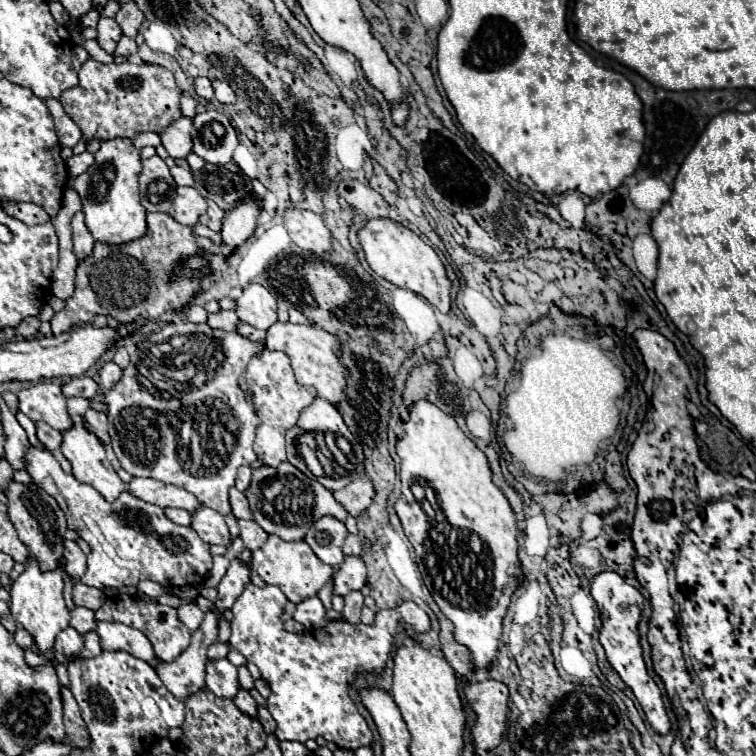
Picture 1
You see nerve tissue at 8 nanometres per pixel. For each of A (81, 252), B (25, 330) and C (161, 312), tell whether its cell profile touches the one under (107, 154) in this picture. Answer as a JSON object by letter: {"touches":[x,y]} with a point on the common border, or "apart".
{"A":{"touches":[87,226]},"B":"apart","C":{"touches":[143,234]}}

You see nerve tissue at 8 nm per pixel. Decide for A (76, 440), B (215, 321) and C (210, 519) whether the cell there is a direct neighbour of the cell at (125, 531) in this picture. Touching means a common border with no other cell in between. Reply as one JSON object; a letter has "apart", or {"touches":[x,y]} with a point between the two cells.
{"A":{"touches":[96,489]},"B":"apart","C":{"touches":[199,535]}}

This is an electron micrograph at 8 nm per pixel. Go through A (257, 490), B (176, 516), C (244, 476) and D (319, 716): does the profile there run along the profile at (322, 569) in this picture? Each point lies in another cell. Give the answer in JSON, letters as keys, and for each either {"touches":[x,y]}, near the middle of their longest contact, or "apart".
{"A":{"touches":[284,539]},"B":"apart","C":"apart","D":{"touches":[279,589]}}

